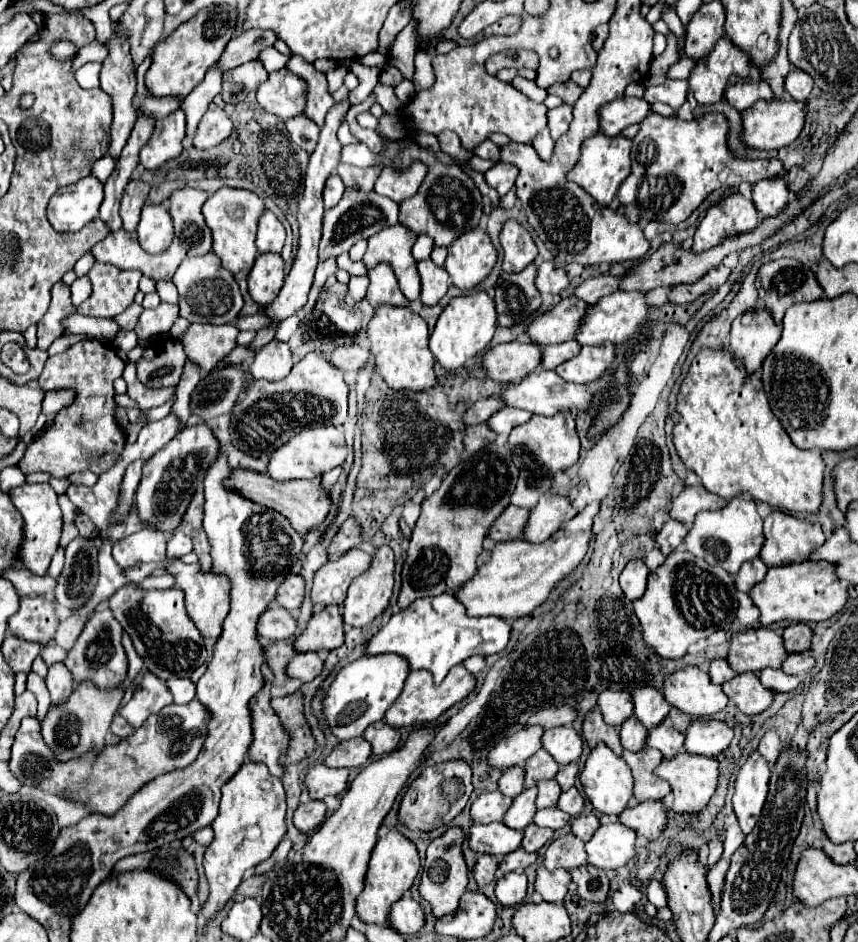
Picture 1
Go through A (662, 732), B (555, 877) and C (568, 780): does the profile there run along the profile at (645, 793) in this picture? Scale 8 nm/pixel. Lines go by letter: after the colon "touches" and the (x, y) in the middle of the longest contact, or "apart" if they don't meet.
A: touches (657, 749)
B: apart
C: apart

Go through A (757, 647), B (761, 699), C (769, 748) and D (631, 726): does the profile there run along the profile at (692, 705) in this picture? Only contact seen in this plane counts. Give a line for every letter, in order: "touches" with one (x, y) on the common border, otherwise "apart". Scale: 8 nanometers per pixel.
A: apart
B: touches (725, 694)
C: apart
D: apart

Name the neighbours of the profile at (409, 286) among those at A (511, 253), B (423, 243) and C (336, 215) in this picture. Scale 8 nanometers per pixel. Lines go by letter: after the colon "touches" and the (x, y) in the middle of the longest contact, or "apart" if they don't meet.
A: apart
B: touches (411, 250)
C: touches (382, 228)

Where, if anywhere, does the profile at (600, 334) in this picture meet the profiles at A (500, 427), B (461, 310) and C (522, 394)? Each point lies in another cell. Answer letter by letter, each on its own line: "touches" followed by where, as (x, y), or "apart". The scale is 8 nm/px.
A: apart
B: apart
C: apart

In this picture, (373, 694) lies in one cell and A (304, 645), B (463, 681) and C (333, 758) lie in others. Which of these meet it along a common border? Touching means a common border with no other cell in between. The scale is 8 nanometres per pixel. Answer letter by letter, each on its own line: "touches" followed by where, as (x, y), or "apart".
A: apart
B: touches (397, 696)
C: touches (349, 738)

